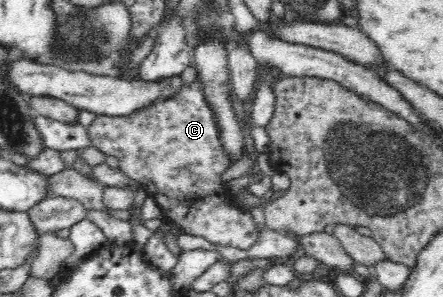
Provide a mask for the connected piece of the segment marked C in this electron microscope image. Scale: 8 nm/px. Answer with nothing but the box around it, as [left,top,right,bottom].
[88,79,260,251]

